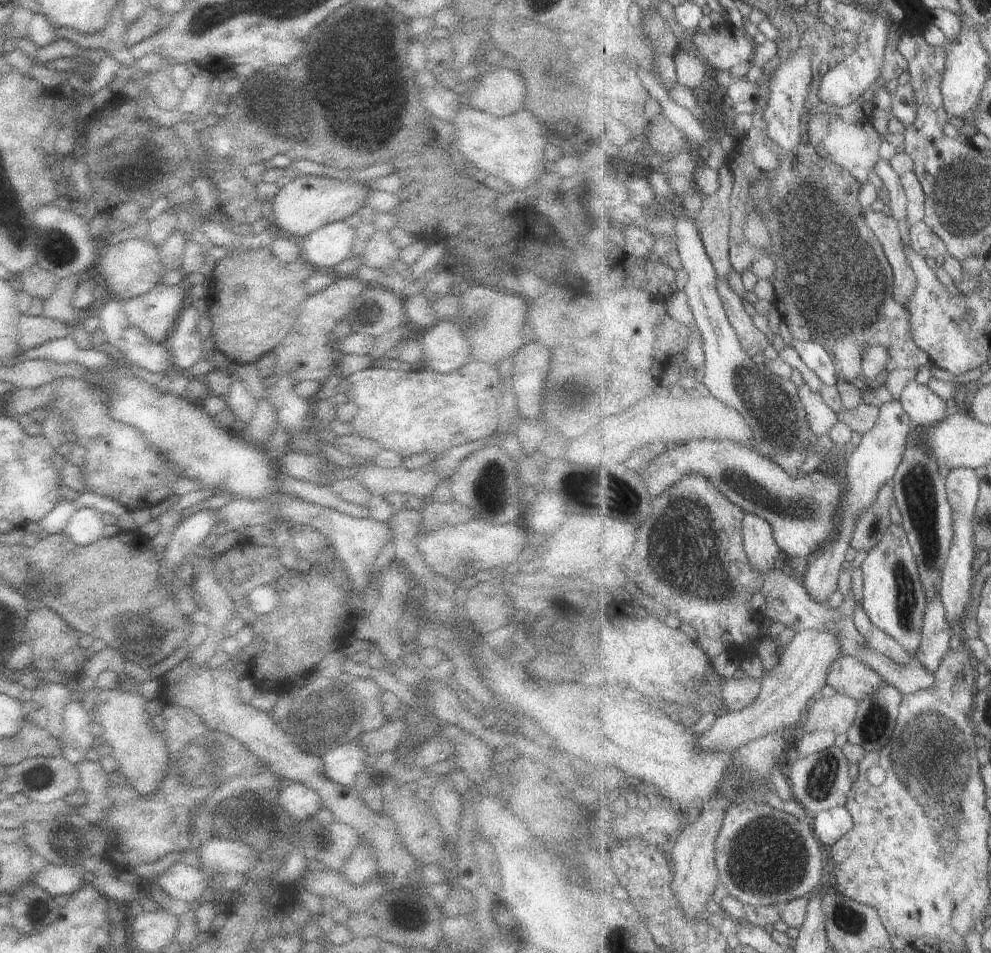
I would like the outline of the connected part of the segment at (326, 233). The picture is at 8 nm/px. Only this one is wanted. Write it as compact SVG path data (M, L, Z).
M334 222L310 234L300 248L302 254L315 268L331 273L352 253L357 236L354 222Z

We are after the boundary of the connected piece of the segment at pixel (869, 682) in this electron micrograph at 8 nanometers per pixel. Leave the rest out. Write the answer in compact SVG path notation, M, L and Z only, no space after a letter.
M842 655L833 663L827 682L837 693L853 697L857 702L874 696L888 684L880 672L849 655Z

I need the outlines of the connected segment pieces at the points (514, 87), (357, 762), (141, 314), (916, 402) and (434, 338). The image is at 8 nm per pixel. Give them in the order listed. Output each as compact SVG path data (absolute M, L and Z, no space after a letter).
M511 64L509 68L490 68L490 72L476 84L470 92L470 106L476 110L490 112L494 116L510 116L524 108L525 86L524 78L520 76L517 68Z
M355 730L352 741L332 747L325 756L321 757L327 778L343 786L354 786L358 774L365 770L367 758L365 748L362 748L358 738L360 734Z
M159 283L147 294L125 303L128 321L139 327L153 342L168 344L170 332L178 325L188 294L186 283L176 286Z
M914 380L901 395L901 402L910 416L913 429L934 427L947 418L949 402L932 391L930 386Z
M448 320L435 324L430 332L426 332L422 346L424 356L428 358L428 366L440 374L450 374L466 366L472 358L472 348L464 332Z

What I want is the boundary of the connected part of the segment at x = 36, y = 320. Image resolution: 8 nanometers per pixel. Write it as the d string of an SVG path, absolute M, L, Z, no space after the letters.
M23 314L19 321L20 347L28 351L51 339L71 335L71 327L62 324L63 321L47 318L46 314L38 317Z

